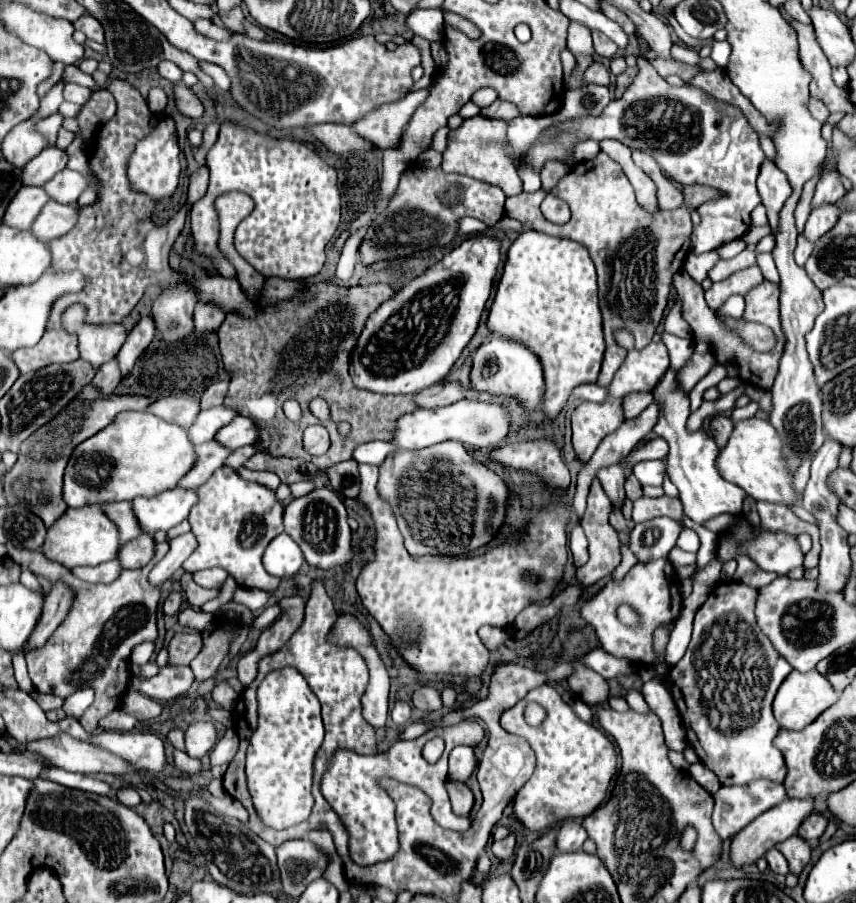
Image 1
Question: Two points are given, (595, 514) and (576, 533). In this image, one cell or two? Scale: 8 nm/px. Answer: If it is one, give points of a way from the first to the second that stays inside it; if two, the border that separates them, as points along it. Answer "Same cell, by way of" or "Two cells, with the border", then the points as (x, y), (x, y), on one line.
Two cells, with the border (577, 569), (579, 569), (581, 566), (584, 566), (588, 560), (588, 540), (579, 521)

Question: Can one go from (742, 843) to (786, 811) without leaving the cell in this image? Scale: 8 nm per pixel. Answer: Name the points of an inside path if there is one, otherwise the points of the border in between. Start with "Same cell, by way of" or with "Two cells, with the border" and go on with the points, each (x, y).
Same cell, by way of (765, 831)

